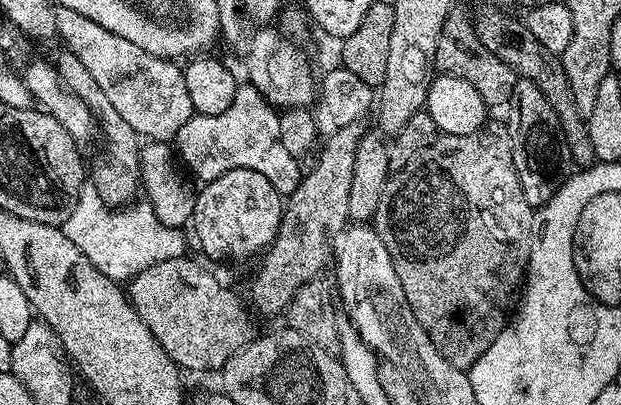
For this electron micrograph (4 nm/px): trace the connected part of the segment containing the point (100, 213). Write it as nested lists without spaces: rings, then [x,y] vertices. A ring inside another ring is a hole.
[[[91,180],[80,188],[79,201],[61,229],[97,270],[118,282],[134,278],[147,266],[181,257],[187,252],[186,233],[179,228],[163,226],[148,201],[137,200],[126,206],[111,207],[105,203],[97,185]]]

